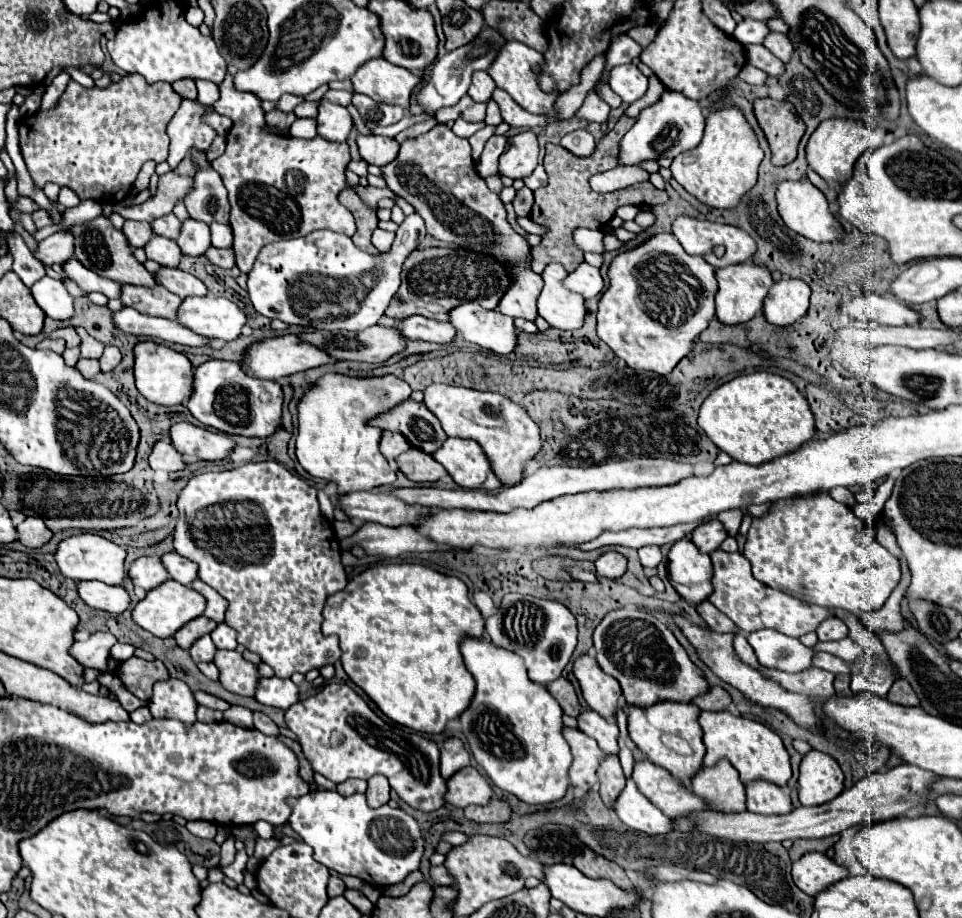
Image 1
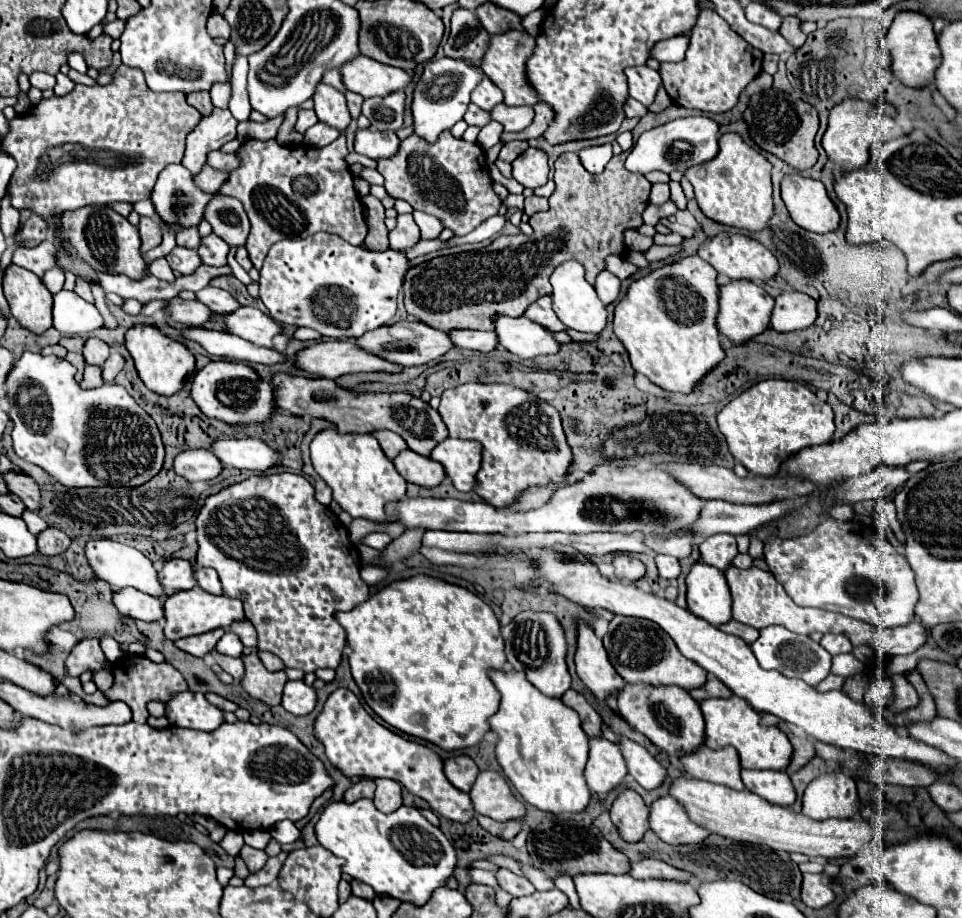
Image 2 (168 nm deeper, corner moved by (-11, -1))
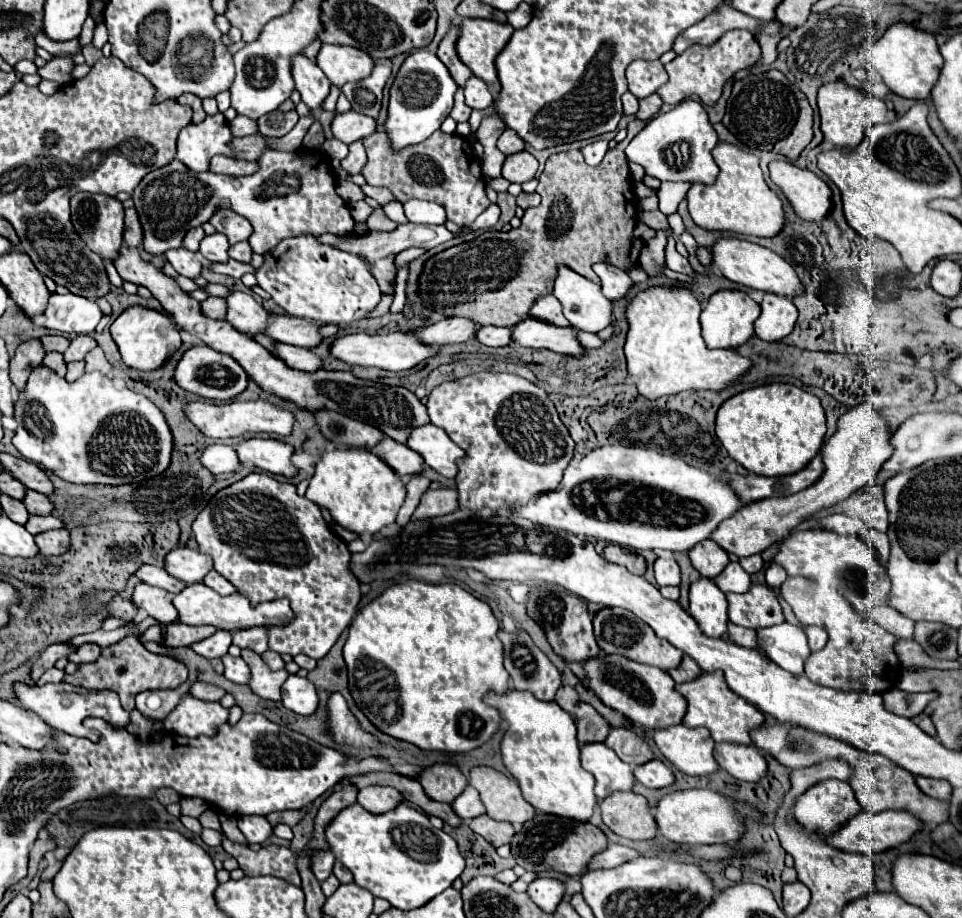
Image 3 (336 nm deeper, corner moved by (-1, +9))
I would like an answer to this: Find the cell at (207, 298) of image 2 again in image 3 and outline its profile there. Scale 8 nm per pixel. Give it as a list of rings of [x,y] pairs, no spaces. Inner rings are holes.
[[[233,291],[227,297],[227,321],[237,327],[237,331],[255,337],[263,335],[261,329],[265,329],[265,317],[269,317],[271,311],[267,311],[261,303],[257,303],[251,295]]]

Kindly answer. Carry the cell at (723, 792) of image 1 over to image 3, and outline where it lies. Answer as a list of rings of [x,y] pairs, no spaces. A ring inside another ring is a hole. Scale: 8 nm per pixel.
[[[683,723],[657,729],[653,735],[657,749],[687,775],[709,775],[719,769],[713,757],[713,739],[705,727],[691,729]]]

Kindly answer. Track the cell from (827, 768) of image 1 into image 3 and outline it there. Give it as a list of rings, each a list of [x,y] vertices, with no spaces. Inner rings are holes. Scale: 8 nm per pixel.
[[[839,779],[809,787],[795,803],[795,817],[817,835],[833,835],[843,823],[861,811],[849,783]]]

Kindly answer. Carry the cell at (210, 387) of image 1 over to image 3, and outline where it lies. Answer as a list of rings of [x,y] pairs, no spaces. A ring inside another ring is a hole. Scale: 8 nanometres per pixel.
[[[197,345],[183,353],[181,361],[175,367],[175,381],[179,387],[183,387],[185,391],[195,393],[199,397],[227,401],[227,399],[237,397],[241,391],[245,391],[249,377],[233,357],[219,353],[219,351],[211,349],[209,345]]]

